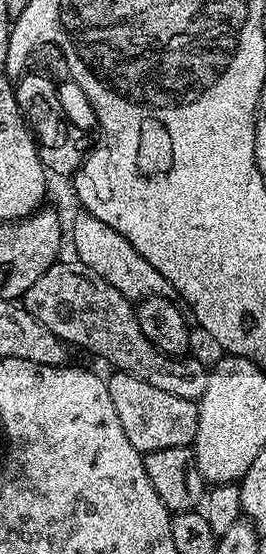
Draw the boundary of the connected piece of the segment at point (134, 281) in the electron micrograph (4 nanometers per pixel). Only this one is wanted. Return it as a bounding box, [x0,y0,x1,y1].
[74,211,174,303]

